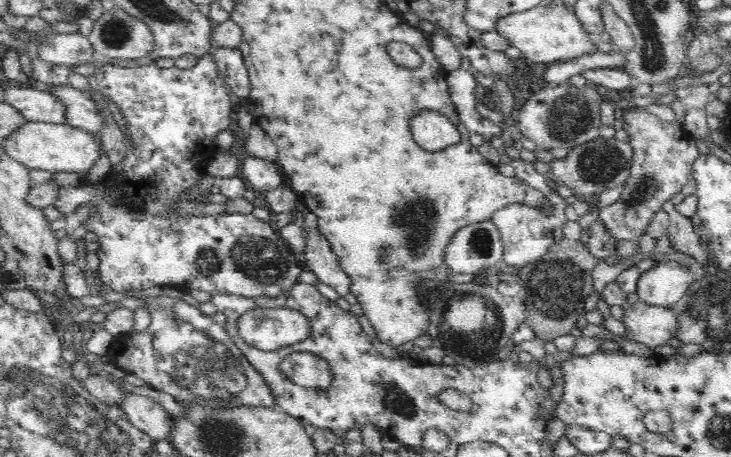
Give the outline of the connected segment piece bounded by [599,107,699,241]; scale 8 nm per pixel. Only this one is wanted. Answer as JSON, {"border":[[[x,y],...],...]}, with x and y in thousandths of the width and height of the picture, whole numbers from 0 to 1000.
{"border":[[[862,234],[854,241],[851,280],[859,291],[859,311],[867,330],[865,379],[848,416],[848,435],[837,451],[819,460],[819,481],[843,525],[866,527],[884,510],[895,468],[906,460],[908,442],[934,420],[956,330],[951,315],[952,302],[933,276],[906,263],[881,236]]]}

